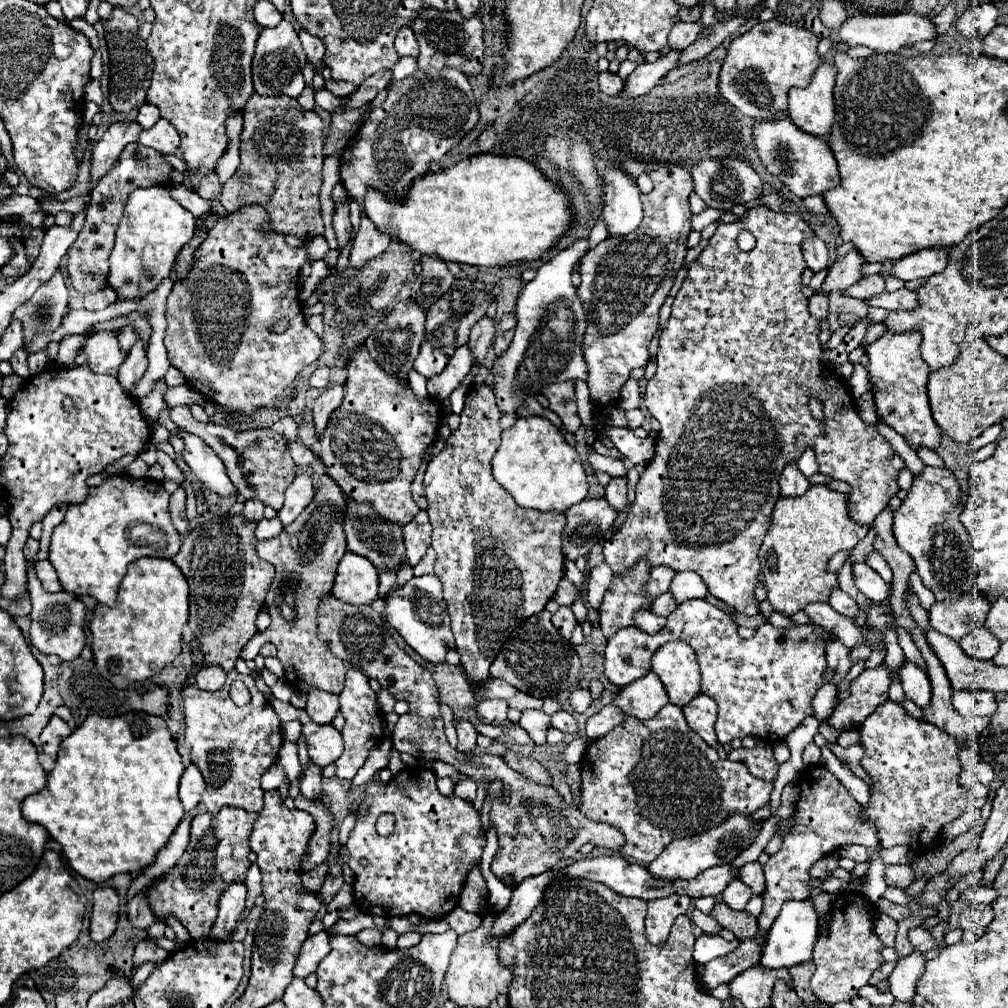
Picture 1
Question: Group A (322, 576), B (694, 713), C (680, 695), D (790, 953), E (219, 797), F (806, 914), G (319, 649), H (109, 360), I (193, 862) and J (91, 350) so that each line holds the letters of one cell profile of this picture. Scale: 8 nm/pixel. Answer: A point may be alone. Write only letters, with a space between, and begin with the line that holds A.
A G
B
C
D F
E
H J
I

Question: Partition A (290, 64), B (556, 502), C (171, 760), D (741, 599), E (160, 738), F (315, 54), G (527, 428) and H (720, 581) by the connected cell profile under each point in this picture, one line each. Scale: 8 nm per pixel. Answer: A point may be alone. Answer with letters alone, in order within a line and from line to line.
A
B G
C E
D H
F

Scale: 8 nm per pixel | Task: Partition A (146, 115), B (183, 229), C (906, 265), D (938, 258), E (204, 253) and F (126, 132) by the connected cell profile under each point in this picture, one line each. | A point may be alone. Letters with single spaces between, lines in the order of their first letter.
A
B
C D
E
F

